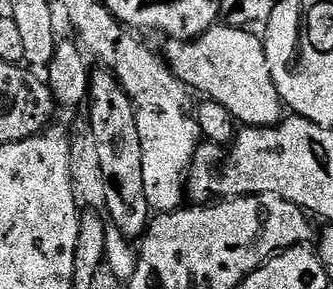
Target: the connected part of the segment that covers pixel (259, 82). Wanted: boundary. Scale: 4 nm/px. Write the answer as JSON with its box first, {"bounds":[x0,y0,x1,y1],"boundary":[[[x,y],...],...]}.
{"bounds":[164,24,284,126],"boundary":[[[217,24],[198,39],[173,39],[166,45],[164,56],[176,78],[227,108],[239,123],[274,126],[283,119],[284,105],[270,74],[263,39],[257,33]]]}

